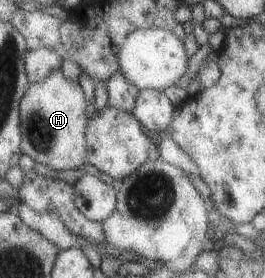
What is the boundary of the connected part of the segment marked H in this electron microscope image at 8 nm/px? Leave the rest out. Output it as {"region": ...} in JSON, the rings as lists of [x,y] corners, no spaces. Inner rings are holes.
{"region":[[[52,71],[44,81],[31,83],[28,91],[20,101],[20,125],[23,153],[34,162],[47,165],[54,171],[70,171],[83,169],[87,163],[87,125],[84,91],[78,79],[70,80],[64,77],[62,71]]]}

